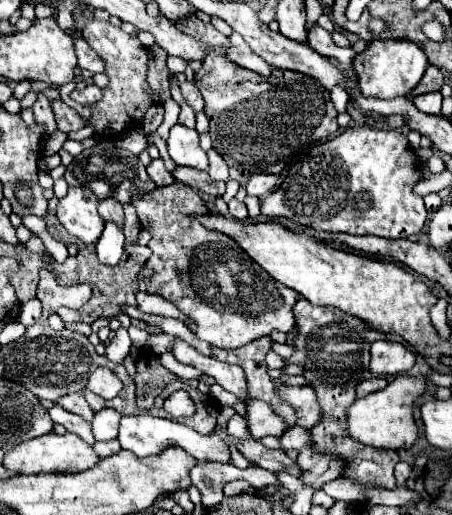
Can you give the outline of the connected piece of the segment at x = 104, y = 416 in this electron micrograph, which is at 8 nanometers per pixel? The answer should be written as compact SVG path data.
M103 408L103 410L95 412L95 418L93 418L93 434L95 434L95 438L97 440L113 440L113 438L117 438L119 420L121 420L121 414L115 412L113 408Z

